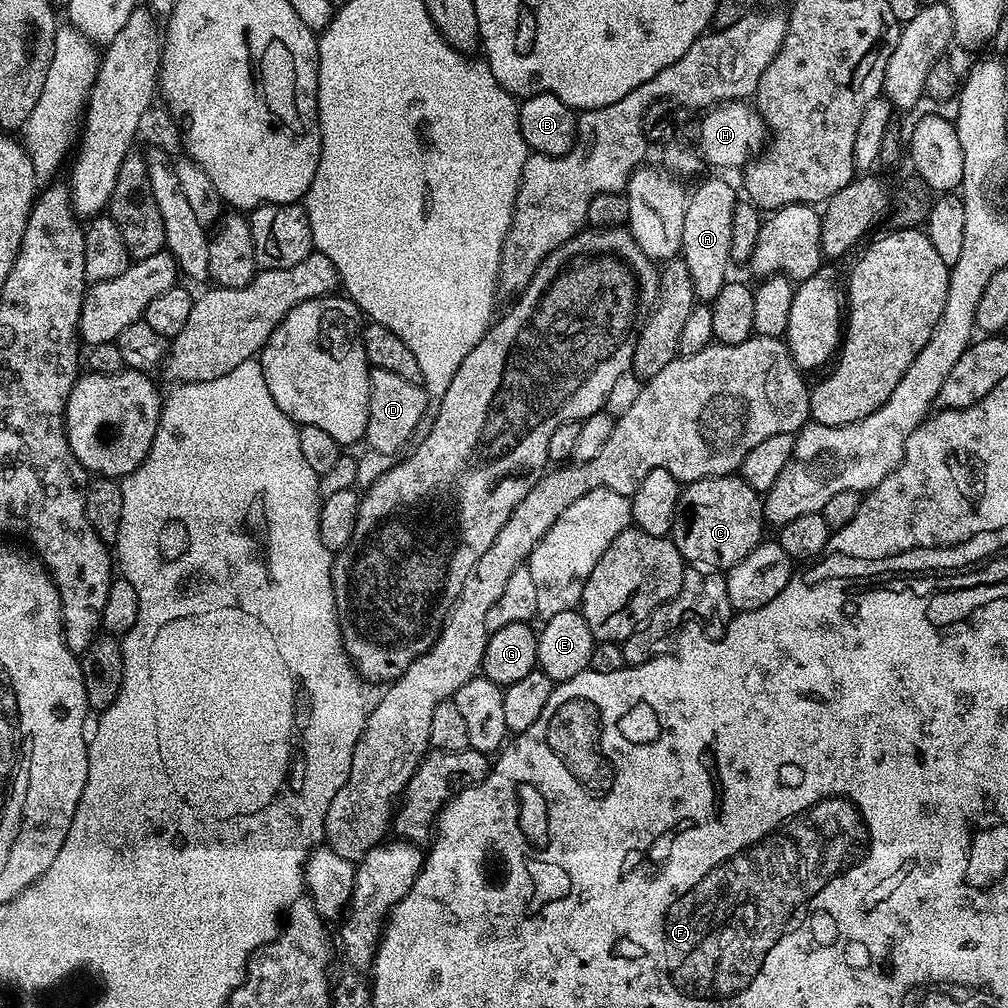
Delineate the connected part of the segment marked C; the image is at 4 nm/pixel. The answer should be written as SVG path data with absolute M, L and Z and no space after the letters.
M738 474L711 476L683 485L670 539L689 565L703 566L708 570L727 570L742 562L742 558L746 558L750 550L754 550L762 543L765 539L764 528L766 529L766 521L761 493L753 490Z

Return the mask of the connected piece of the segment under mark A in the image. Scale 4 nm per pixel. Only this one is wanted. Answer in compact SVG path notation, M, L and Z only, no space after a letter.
M704 180L696 189L691 189L688 196L688 205L684 211L684 225L682 226L682 246L680 256L686 262L686 268L690 270L690 282L694 286L694 294L697 301L711 302L718 298L718 290L728 283L730 279L730 222L734 219L734 206L738 199L738 193L724 180Z

